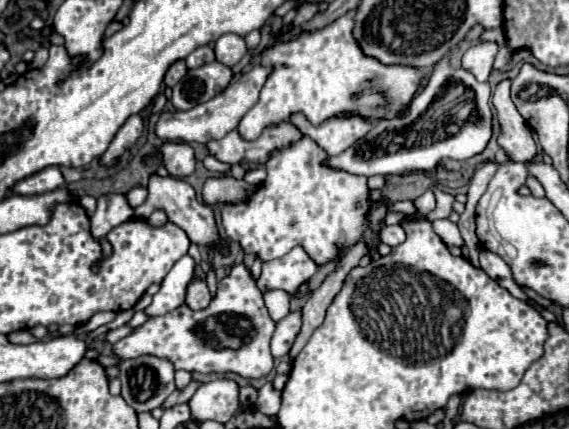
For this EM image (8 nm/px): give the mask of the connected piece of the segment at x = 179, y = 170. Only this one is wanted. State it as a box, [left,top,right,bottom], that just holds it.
[161,144,195,178]

